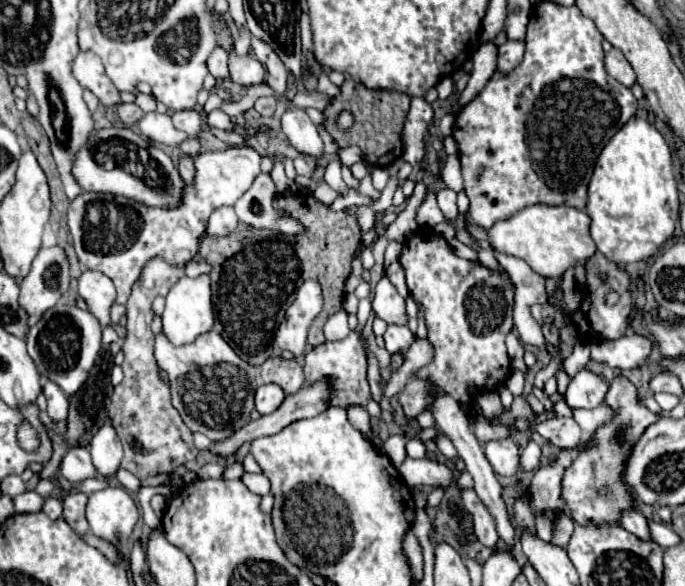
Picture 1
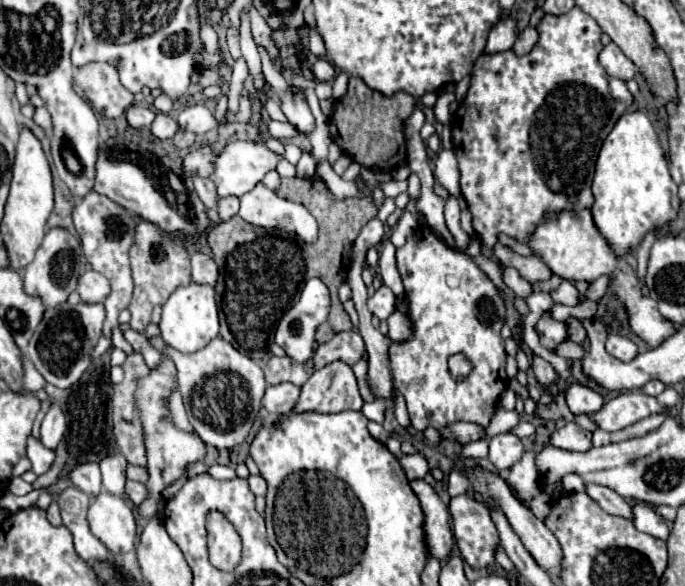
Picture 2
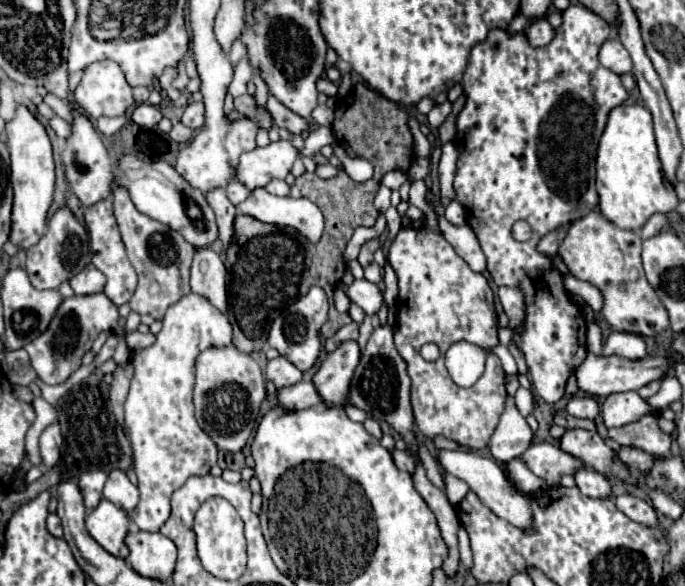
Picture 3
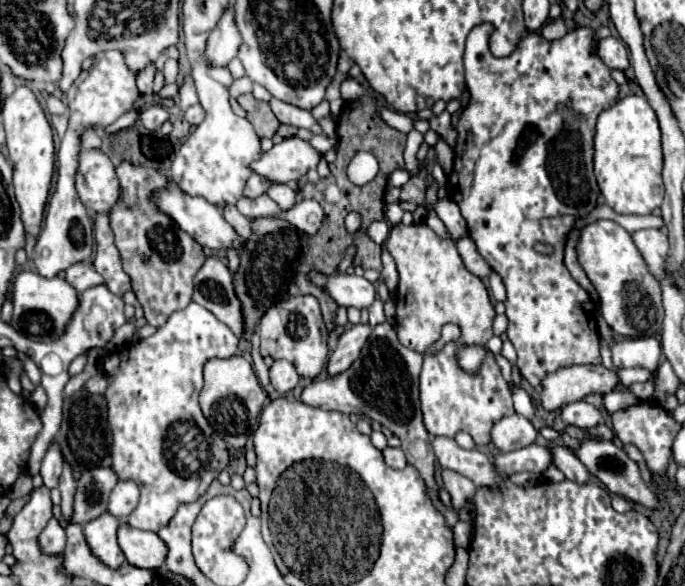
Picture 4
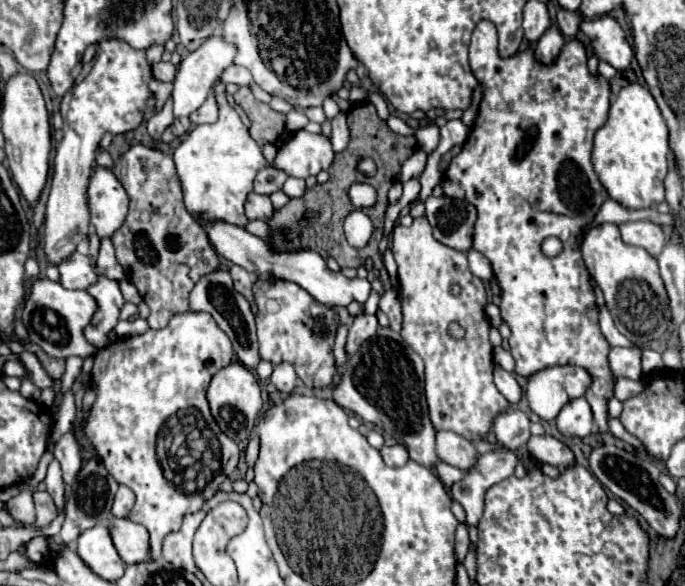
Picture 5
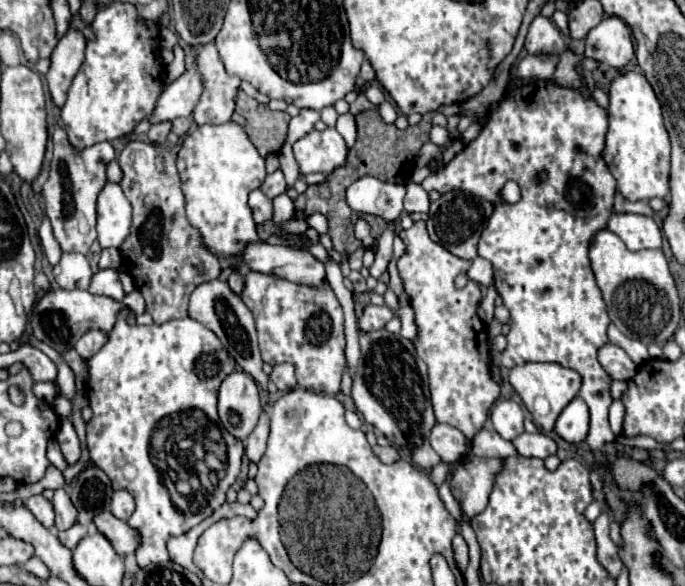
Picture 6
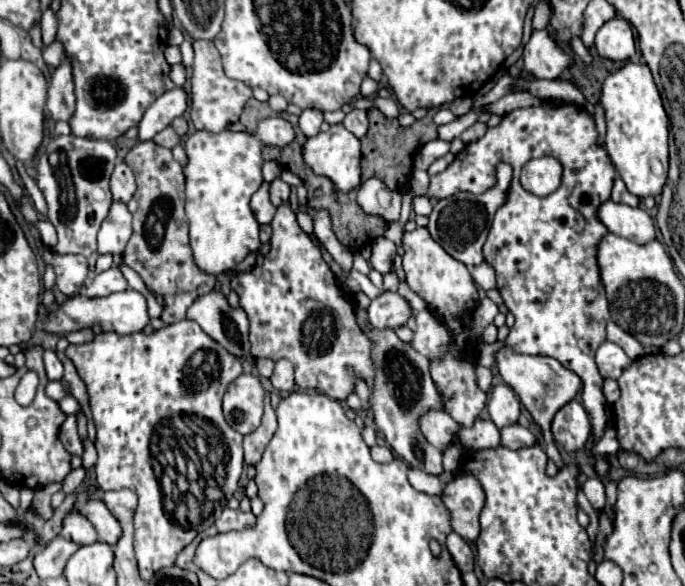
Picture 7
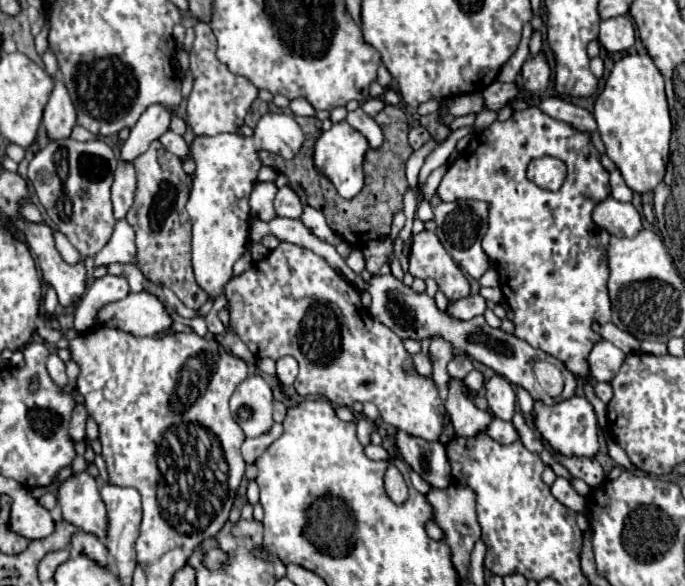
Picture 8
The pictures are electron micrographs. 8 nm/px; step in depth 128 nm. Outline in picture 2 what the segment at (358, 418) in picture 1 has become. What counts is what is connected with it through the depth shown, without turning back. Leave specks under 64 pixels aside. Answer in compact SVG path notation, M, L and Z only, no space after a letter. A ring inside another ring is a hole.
M332 362L324 366L324 370L318 370L310 376L310 380L300 388L300 398L296 406L288 412L278 416L274 422L290 416L290 414L300 414L300 412L320 412L320 414L330 414L330 412L340 412L340 410L362 410L364 400L360 398L358 386L356 386L356 376L350 366L344 366L344 362Z

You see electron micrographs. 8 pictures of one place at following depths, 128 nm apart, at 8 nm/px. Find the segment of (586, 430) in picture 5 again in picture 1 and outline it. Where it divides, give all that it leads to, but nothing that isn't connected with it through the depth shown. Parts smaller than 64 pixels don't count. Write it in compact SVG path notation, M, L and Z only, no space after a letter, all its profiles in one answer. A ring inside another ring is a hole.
M580 370L568 384L564 400L570 408L596 408L604 402L608 392L608 382L602 374L592 370Z

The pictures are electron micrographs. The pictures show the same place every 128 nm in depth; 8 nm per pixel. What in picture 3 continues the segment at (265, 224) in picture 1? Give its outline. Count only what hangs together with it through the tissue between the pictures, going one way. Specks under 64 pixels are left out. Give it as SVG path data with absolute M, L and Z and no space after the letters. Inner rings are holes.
M256 188L238 206L238 212L266 224L296 228L310 242L318 242L324 230L324 216L314 202L310 202L308 198L280 198L266 192L264 188Z

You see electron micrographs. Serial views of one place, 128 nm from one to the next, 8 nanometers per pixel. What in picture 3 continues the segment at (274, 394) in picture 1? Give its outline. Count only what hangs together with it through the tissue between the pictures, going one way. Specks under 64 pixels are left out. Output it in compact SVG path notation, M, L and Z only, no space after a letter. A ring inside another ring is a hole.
M322 348L315 365L304 375L302 382L278 390L278 404L282 408L294 412L294 410L304 410L304 408L322 404L320 396L316 394L316 390L312 386L312 376L318 371L326 356L327 352Z

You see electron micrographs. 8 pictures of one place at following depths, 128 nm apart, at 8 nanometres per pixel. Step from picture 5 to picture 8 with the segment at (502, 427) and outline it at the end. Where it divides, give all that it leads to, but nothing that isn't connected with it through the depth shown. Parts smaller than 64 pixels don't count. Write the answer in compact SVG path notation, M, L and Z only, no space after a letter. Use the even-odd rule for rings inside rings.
M494 376L486 382L486 398L488 398L488 406L492 410L492 414L500 420L512 420L514 412L516 412L516 392L514 386L502 378L502 376Z

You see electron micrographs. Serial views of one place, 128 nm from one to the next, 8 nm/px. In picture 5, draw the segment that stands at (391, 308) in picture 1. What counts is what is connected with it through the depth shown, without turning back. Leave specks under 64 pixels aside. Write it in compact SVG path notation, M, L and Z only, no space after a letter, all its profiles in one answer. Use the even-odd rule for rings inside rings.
M196 218L198 224L202 226L202 230L206 232L210 244L214 246L214 250L224 256L226 260L230 260L232 264L238 264L242 268L246 268L248 272L260 276L260 274L276 274L276 278L294 282L298 286L302 286L306 292L310 292L320 304L326 306L348 306L350 302L360 302L364 304L370 296L370 282L368 280L360 280L360 278L346 278L340 272L332 272L324 258L312 250L298 250L296 254L280 254L280 252L272 252L268 248L268 244L262 238L256 238L252 234L248 234L244 228L224 222L224 220L208 220L208 218Z

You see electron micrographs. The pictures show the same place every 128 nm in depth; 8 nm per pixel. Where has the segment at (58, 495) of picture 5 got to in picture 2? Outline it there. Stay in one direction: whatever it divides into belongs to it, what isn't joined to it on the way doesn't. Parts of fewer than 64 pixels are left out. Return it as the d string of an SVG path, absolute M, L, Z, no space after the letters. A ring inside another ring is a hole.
M54 400L50 404L50 410L46 412L42 428L40 428L42 444L46 448L54 450L58 446L58 442L61 442L62 438L64 438L64 430L66 430L66 418L64 418L64 412L62 412L60 404Z

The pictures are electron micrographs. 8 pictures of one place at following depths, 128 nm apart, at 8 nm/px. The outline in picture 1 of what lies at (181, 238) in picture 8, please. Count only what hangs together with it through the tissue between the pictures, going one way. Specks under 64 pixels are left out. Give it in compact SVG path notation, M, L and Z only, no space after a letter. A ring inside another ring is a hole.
M152 258L148 266L142 270L136 286L126 304L126 338L124 338L124 380L114 388L112 404L108 408L108 418L118 432L118 438L124 448L124 458L120 462L122 468L130 470L140 480L156 474L170 474L180 464L196 458L198 450L192 442L192 432L184 426L180 414L170 404L168 384L160 378L154 354L152 354L152 330L150 322L154 318L152 300L156 296L166 296L168 290L184 276L182 268L168 266L168 262L160 258Z

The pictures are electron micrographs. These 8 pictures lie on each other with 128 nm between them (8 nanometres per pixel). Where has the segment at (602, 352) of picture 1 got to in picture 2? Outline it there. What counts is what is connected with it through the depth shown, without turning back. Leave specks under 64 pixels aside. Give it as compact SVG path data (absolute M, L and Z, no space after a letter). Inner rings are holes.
M608 334L608 340L606 340L606 352L610 356L614 356L616 360L622 360L622 362L630 362L636 358L638 354L638 346L628 338L628 336L622 336L622 334Z

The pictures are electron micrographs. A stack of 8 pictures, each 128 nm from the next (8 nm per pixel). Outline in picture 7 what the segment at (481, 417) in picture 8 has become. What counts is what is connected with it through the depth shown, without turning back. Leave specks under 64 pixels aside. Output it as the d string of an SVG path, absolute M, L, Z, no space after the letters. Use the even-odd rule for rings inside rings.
M476 420L472 428L460 430L458 440L466 450L488 450L502 446L500 432L490 420Z

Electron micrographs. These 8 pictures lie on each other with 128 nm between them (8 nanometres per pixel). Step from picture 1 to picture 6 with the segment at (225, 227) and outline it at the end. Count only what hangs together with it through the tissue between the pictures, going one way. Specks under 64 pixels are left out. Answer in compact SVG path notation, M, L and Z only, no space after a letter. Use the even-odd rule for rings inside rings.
M276 170L276 172L268 174L266 180L260 184L260 190L262 190L268 198L276 198L278 194L284 194L284 192L286 192L286 180L284 180L282 170Z

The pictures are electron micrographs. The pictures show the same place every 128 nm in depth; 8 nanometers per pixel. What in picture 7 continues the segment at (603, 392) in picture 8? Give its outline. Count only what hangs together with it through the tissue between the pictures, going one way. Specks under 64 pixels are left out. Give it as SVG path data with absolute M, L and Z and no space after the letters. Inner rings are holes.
M606 380L604 382L604 396L608 400L608 404L614 404L620 398L620 388L616 380Z

